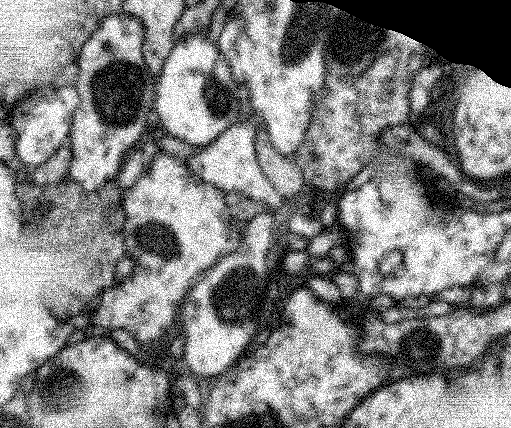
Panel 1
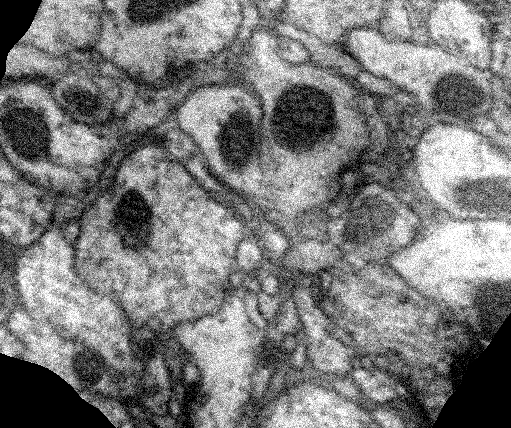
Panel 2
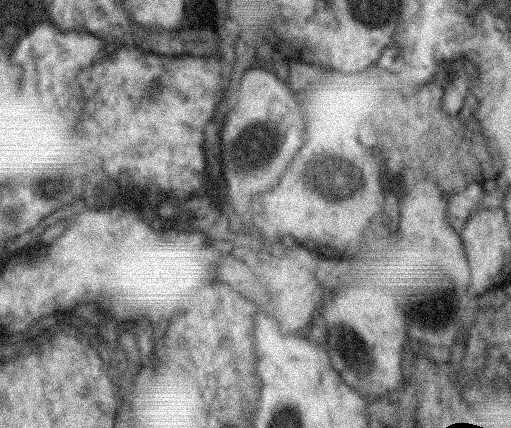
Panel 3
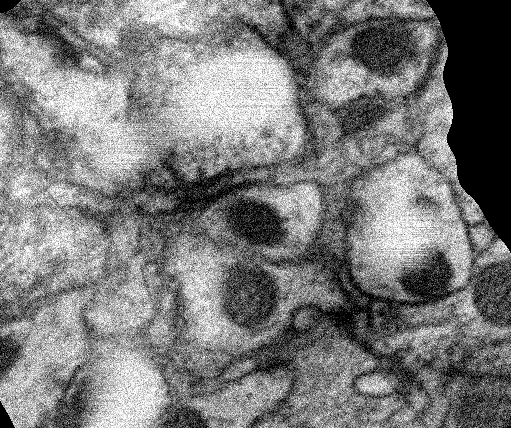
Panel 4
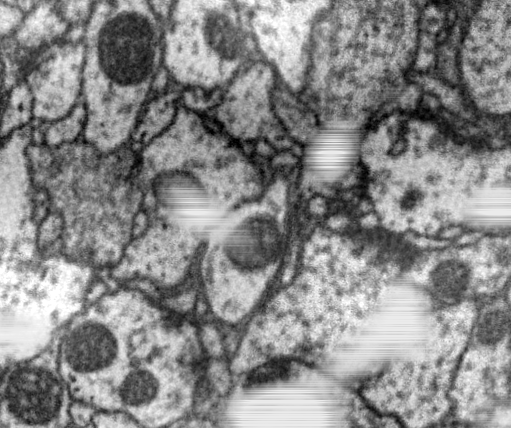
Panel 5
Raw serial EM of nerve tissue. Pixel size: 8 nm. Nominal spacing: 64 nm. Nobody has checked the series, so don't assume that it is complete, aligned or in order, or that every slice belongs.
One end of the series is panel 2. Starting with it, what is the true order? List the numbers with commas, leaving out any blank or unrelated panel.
2, 4, 3, 5, 1

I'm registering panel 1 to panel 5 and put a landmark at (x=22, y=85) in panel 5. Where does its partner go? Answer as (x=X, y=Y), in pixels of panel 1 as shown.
(x=12, y=125)

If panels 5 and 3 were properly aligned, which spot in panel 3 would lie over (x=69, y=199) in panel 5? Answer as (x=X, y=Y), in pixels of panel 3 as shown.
(x=441, y=138)

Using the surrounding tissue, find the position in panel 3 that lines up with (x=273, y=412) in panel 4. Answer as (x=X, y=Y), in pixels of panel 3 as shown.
(x=444, y=197)

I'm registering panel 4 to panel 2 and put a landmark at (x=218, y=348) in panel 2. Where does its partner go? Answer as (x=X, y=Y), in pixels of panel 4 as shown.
(x=93, y=98)

